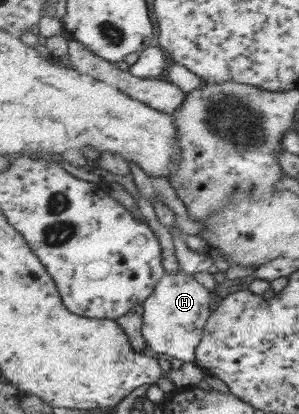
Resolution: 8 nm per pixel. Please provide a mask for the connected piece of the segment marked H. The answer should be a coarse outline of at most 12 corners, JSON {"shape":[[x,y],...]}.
{"shape":[[166,271],[143,304],[148,348],[184,362],[212,315],[212,290]]}

